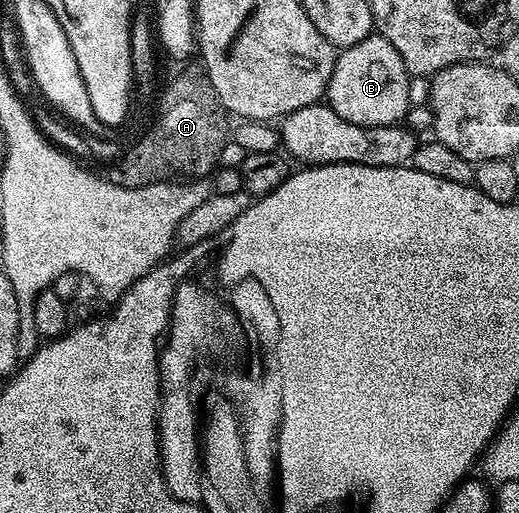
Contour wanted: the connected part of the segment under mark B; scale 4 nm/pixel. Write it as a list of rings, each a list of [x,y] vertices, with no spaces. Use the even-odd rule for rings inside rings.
[[[371,35],[364,38],[360,43],[341,50],[334,58],[334,70],[330,76],[330,82],[326,88],[325,100],[332,111],[340,115],[340,119],[348,119],[348,123],[356,123],[360,127],[384,127],[385,125],[397,125],[403,119],[402,116],[412,109],[409,99],[409,83],[411,78],[406,72],[404,63],[388,43],[388,39]]]

